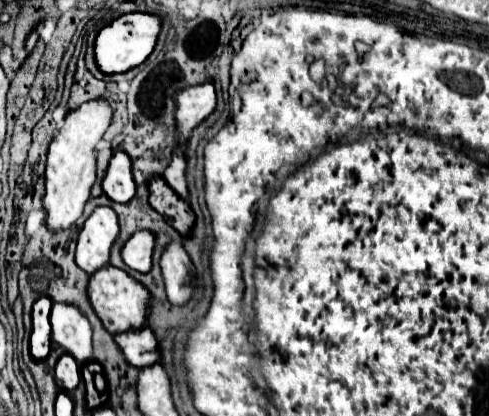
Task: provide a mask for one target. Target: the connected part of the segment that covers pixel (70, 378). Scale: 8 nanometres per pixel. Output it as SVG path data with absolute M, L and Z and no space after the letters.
M69 353L61 355L61 359L57 361L57 367L55 367L55 381L65 391L73 391L79 385L79 381L81 381L81 367L75 361L73 355L69 355Z

